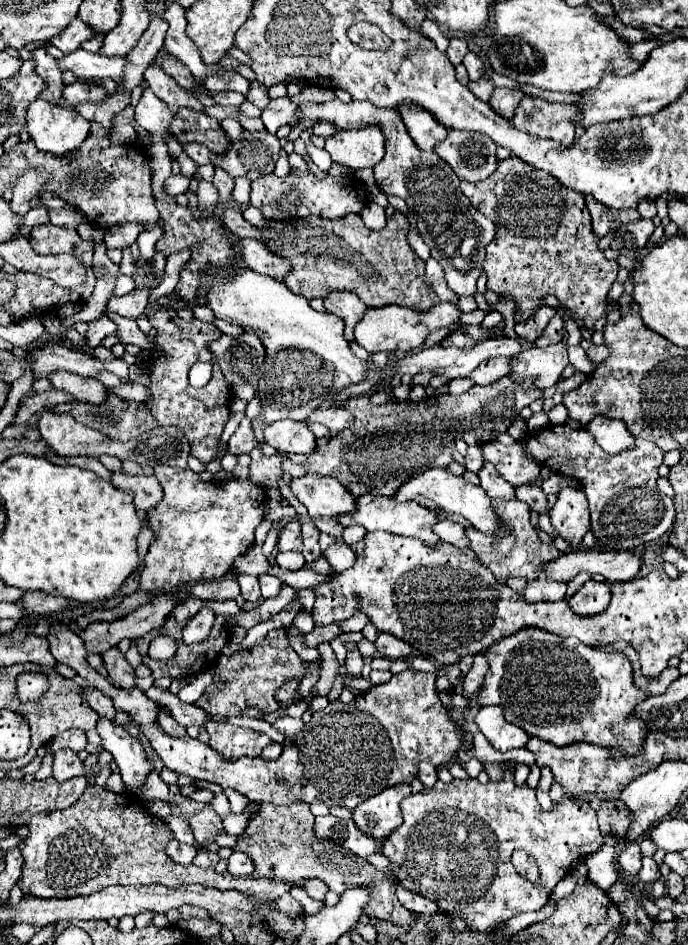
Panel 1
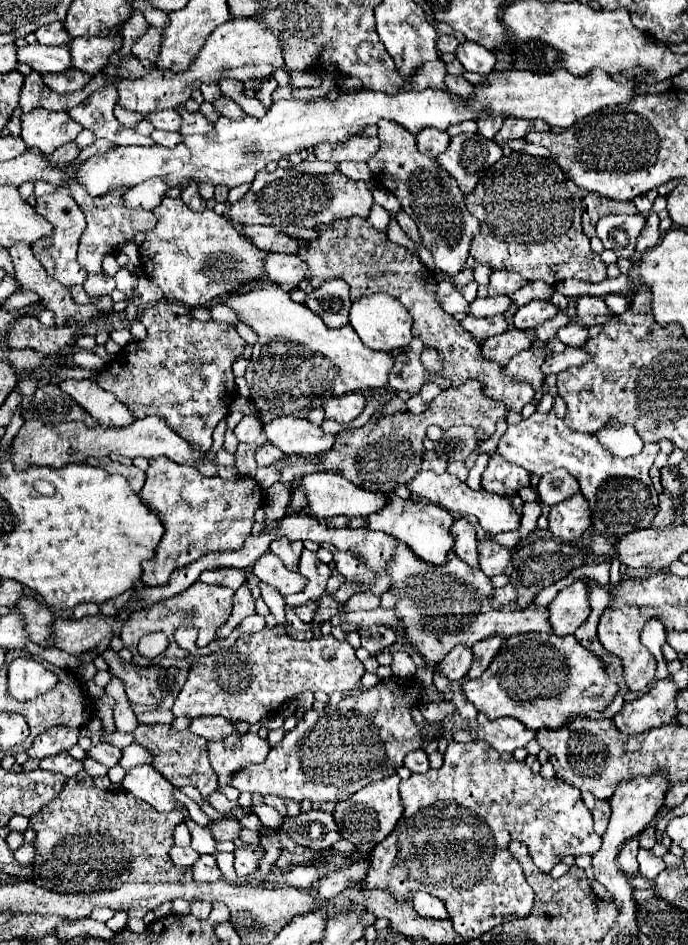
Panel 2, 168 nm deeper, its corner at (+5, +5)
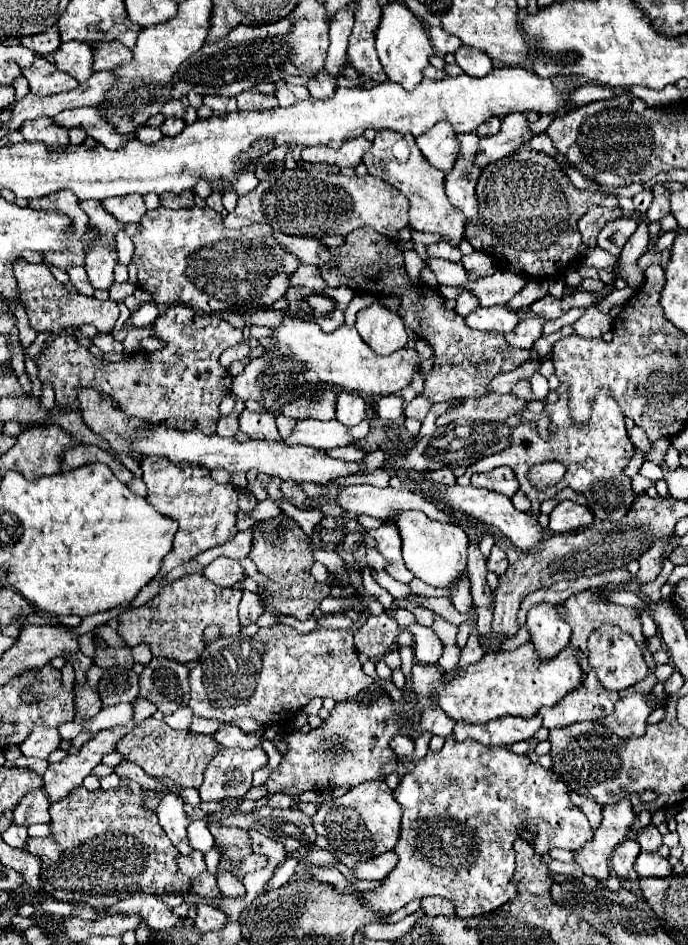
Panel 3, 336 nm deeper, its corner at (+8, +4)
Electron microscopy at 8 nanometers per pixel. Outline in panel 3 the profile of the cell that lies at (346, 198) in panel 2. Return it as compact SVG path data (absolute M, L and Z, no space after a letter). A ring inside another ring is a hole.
M286 169L276 181L262 181L254 191L238 199L236 209L224 219L228 229L240 229L254 223L268 223L274 231L300 237L340 235L360 227L372 227L380 235L398 239L398 233L408 225L408 199L392 185L372 175L344 177L322 171Z

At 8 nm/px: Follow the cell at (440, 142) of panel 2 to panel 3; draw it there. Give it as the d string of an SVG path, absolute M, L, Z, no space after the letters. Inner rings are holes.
M438 123L424 135L418 135L416 145L432 165L442 169L444 173L452 171L460 151L460 141L456 139L450 123Z

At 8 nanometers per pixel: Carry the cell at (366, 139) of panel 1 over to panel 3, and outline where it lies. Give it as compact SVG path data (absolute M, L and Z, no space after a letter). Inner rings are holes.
M354 137L344 141L338 149L330 147L308 147L302 155L306 155L306 161L316 161L316 163L328 163L328 165L338 165L338 167L356 167L362 161L362 155L370 147L370 141L364 137Z

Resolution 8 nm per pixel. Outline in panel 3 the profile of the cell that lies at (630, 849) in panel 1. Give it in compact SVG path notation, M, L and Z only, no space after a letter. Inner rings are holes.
M626 839L614 849L614 853L612 853L612 869L616 871L618 877L630 879L630 881L638 879L638 873L634 871L634 861L636 861L638 853L640 853L640 845L634 839Z

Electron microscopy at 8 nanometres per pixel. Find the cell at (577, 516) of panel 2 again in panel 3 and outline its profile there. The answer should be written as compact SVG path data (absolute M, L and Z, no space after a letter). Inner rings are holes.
M562 501L550 513L550 531L552 533L572 533L584 529L592 523L594 515L588 507L578 505L574 501Z

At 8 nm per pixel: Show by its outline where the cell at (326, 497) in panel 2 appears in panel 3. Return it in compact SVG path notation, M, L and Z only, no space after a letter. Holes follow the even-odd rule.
M350 485L340 489L338 503L350 515L370 515L382 521L396 519L396 515L402 511L422 511L434 521L456 523L456 519L450 513L408 489L378 489L372 485Z

